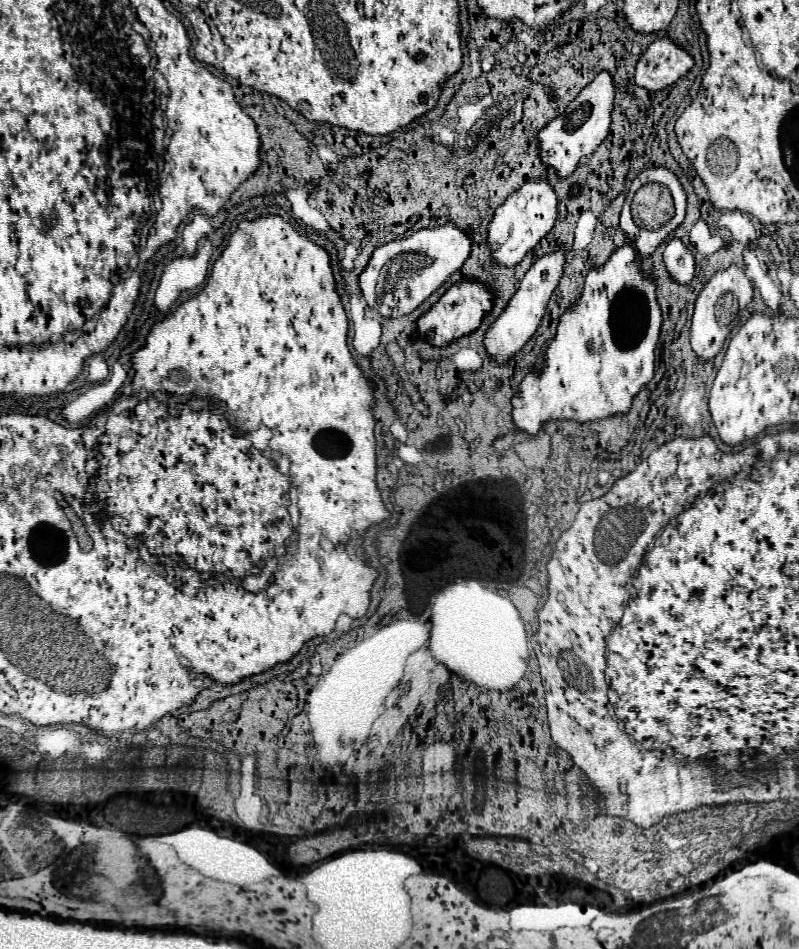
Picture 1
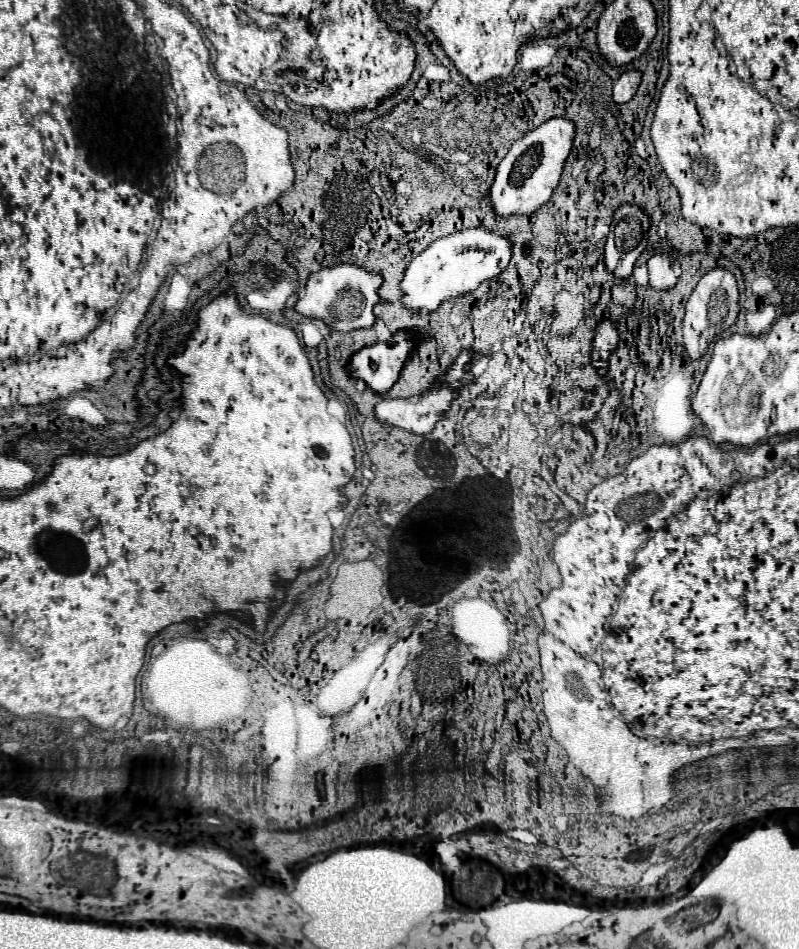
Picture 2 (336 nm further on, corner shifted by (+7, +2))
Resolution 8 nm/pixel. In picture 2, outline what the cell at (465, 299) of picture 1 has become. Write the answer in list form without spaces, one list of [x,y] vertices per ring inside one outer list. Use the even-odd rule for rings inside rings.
[[[401,330],[387,342],[375,342],[355,352],[347,364],[347,372],[355,380],[363,380],[373,392],[387,392],[399,378],[405,360],[415,348],[415,334]]]

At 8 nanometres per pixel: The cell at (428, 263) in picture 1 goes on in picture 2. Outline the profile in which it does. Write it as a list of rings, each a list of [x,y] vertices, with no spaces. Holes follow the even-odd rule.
[[[351,264],[323,268],[307,278],[305,294],[301,294],[301,298],[295,302],[295,312],[299,312],[305,318],[317,318],[325,322],[331,330],[339,332],[371,328],[375,324],[373,306],[379,302],[377,288],[381,286],[381,282],[383,278],[379,274],[369,274],[367,270]]]

